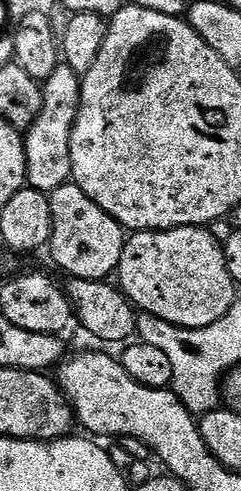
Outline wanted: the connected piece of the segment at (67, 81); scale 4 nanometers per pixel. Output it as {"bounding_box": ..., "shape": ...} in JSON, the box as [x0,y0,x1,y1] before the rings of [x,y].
{"bounding_box":[23,64,81,195],"shape":[[[63,64],[54,68],[54,72],[50,72],[48,79],[42,83],[42,112],[38,112],[38,120],[34,120],[34,124],[23,135],[28,169],[27,185],[47,195],[65,186],[72,176],[70,132],[74,128],[74,120],[80,107],[80,80],[81,75],[76,74],[74,68]]]}

